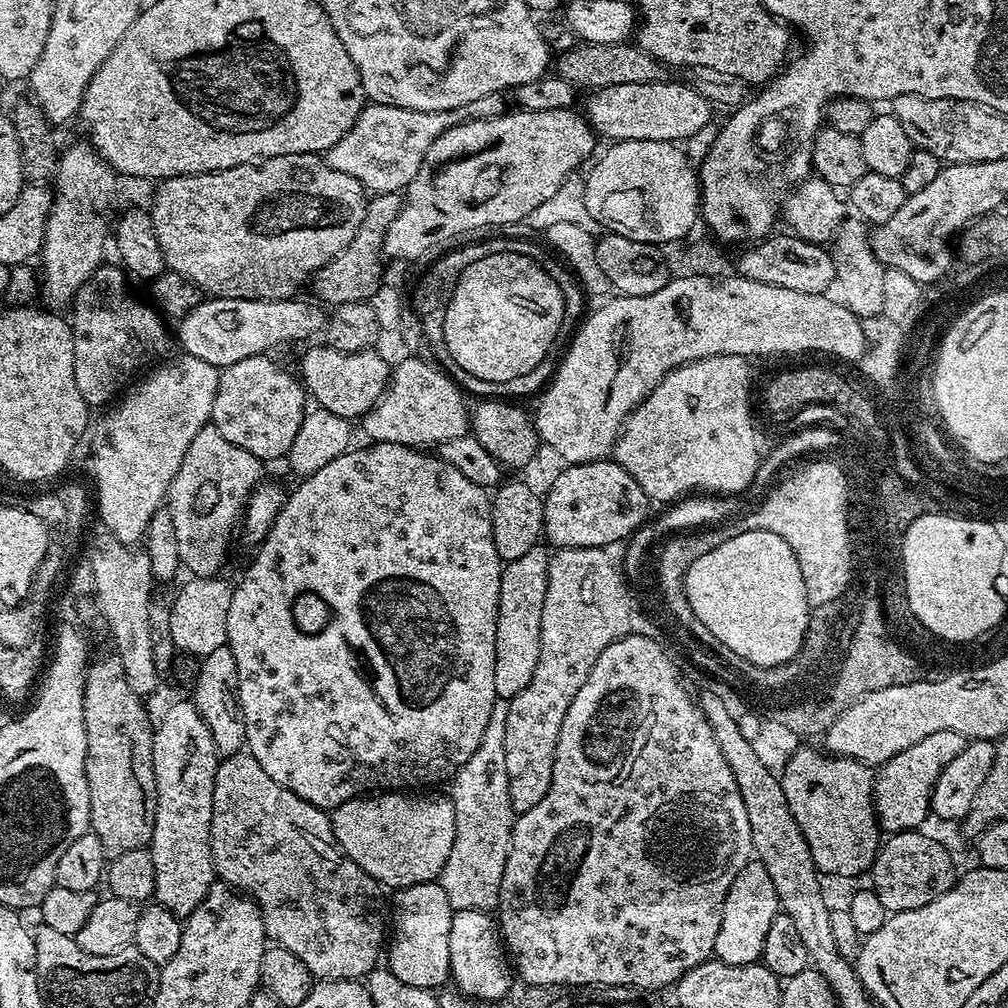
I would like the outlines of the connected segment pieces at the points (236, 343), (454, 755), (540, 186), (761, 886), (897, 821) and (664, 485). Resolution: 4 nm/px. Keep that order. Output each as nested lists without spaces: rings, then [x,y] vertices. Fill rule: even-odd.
[[[204,298],[201,299],[199,306],[194,310],[190,310],[190,314],[186,314],[184,319],[179,321],[178,328],[180,328],[180,344],[181,349],[185,353],[193,355],[194,358],[205,359],[210,365],[223,370],[234,366],[234,362],[242,362],[242,358],[250,358],[251,356],[262,356],[271,353],[271,348],[276,348],[279,344],[288,344],[291,340],[304,340],[307,336],[312,336],[316,331],[323,329],[326,324],[325,313],[320,313],[321,309],[315,303],[307,304],[306,301],[300,300],[301,298],[289,298],[286,300],[235,300],[234,298]]]
[[[375,442],[367,445],[369,448],[356,448],[344,452],[340,457],[334,458],[320,470],[314,471],[309,476],[299,481],[293,492],[287,493],[282,510],[278,518],[274,518],[274,526],[266,534],[266,538],[255,549],[256,557],[248,564],[248,569],[240,576],[240,581],[235,581],[232,597],[230,598],[230,614],[226,614],[227,646],[234,654],[238,672],[238,694],[236,700],[242,710],[242,718],[246,722],[246,750],[278,782],[278,786],[286,786],[298,798],[310,802],[314,806],[331,810],[342,806],[342,802],[352,800],[355,796],[365,794],[379,794],[385,790],[416,790],[419,784],[440,784],[451,781],[459,768],[467,762],[470,754],[478,750],[478,742],[482,742],[482,733],[486,731],[486,722],[490,722],[490,710],[494,710],[497,700],[494,690],[494,658],[496,657],[496,627],[498,626],[498,602],[500,601],[500,574],[502,561],[498,550],[494,550],[494,530],[492,529],[492,510],[490,496],[485,489],[469,482],[465,476],[458,474],[454,466],[444,463],[439,455],[412,447],[411,444],[395,444],[394,442]]]
[[[563,108],[562,110],[538,110],[537,112],[526,112],[523,110],[515,110],[516,112],[512,112],[512,110],[505,111],[502,116],[487,116],[486,118],[482,118],[481,120],[467,119],[463,124],[455,124],[453,128],[450,130],[446,130],[443,132],[438,138],[434,138],[434,142],[430,146],[430,150],[426,150],[426,158],[422,158],[422,166],[418,170],[418,174],[414,174],[414,178],[410,183],[408,183],[406,191],[402,196],[402,203],[400,205],[400,213],[398,214],[398,218],[394,218],[394,222],[390,222],[390,230],[386,230],[386,238],[384,239],[384,250],[383,255],[385,257],[391,258],[393,256],[396,260],[416,260],[420,255],[423,254],[427,248],[432,248],[435,244],[444,244],[447,245],[449,242],[447,240],[452,240],[455,236],[464,236],[467,232],[476,232],[479,228],[484,228],[487,224],[516,224],[519,222],[527,221],[528,215],[530,214],[530,210],[535,210],[537,206],[539,206],[542,202],[547,202],[548,199],[552,197],[555,192],[558,191],[558,186],[562,186],[562,182],[564,181],[564,177],[573,175],[577,171],[576,168],[580,163],[583,162],[584,159],[587,158],[588,155],[591,154],[592,151],[595,153],[597,151],[596,148],[596,140],[598,141],[597,133],[593,132],[591,124],[588,123],[587,119],[583,115],[580,116],[576,113],[576,110],[572,108]]]
[[[755,858],[748,861],[738,878],[730,882],[726,902],[722,906],[722,926],[718,926],[718,938],[714,938],[715,959],[730,966],[755,964],[763,957],[766,934],[770,931],[770,922],[781,915],[778,894],[774,891],[774,882],[762,862]]]
[[[938,730],[922,742],[914,742],[902,754],[894,754],[882,766],[884,772],[874,780],[874,803],[880,827],[885,833],[911,832],[919,829],[924,819],[929,819],[932,788],[938,782],[940,772],[958,754],[962,754],[966,738],[954,730]]]
[[[730,354],[691,360],[689,364],[683,364],[674,371],[666,373],[662,382],[658,386],[654,386],[652,393],[628,415],[628,420],[620,430],[620,437],[616,439],[614,459],[635,478],[638,486],[642,486],[649,501],[675,502],[689,494],[740,494],[743,493],[743,488],[746,490],[752,488],[751,479],[760,469],[762,452],[756,449],[756,428],[752,425],[752,372],[748,369],[748,364],[749,361],[745,357],[731,356]]]

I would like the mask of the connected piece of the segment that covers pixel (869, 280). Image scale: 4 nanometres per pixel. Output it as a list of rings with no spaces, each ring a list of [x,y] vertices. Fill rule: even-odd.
[[[859,218],[844,219],[830,241],[830,251],[836,271],[835,287],[840,288],[840,303],[845,304],[855,316],[860,317],[861,321],[879,317],[884,311],[885,303],[885,267],[872,249],[869,225]]]

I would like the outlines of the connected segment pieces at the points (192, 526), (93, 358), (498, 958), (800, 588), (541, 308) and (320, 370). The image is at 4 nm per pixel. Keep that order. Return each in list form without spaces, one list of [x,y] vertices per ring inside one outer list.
[[[212,423],[195,435],[185,458],[169,486],[166,506],[174,518],[180,563],[196,578],[212,578],[228,556],[232,531],[237,531],[242,513],[256,485],[261,483],[262,461],[257,456],[226,442]]]
[[[107,264],[93,272],[70,302],[74,378],[78,382],[78,394],[82,394],[89,406],[111,405],[136,376],[135,372],[139,368],[147,369],[153,363],[151,360],[168,348],[165,317],[151,303],[143,304],[128,293],[129,281],[123,267]]]
[[[456,910],[453,911],[450,922],[450,980],[457,992],[473,1000],[503,1000],[509,995],[508,987],[514,981],[514,972],[497,921],[490,917],[488,912]]]
[[[750,530],[746,534],[738,534],[738,538],[730,538],[730,542],[722,542],[722,546],[710,550],[710,554],[702,554],[686,570],[684,593],[686,598],[690,598],[690,610],[694,610],[694,614],[698,614],[698,622],[706,625],[710,634],[714,634],[714,638],[718,638],[722,642],[722,646],[730,646],[730,650],[734,650],[734,654],[738,654],[746,662],[757,664],[763,668],[777,667],[779,664],[796,658],[801,646],[803,646],[804,636],[808,633],[809,605],[802,570],[798,566],[796,555],[790,550],[790,546],[786,542],[782,542],[782,538],[778,538],[778,534],[770,534],[762,530]]]
[[[495,252],[486,258],[478,258],[478,262],[474,262],[470,266],[466,266],[466,270],[458,278],[458,282],[454,286],[452,296],[445,306],[444,312],[444,330],[446,350],[454,362],[460,367],[464,376],[477,376],[486,382],[502,382],[508,384],[510,378],[522,378],[522,374],[530,374],[530,370],[534,370],[534,366],[538,366],[542,361],[549,359],[548,351],[552,348],[552,343],[560,336],[560,327],[564,324],[564,292],[561,281],[554,279],[548,273],[547,267],[539,260],[533,260],[531,256],[523,256],[517,252]]]
[[[320,342],[317,348],[308,348],[300,360],[299,379],[307,395],[321,404],[323,411],[334,417],[352,422],[362,418],[384,397],[390,379],[390,364],[376,350],[343,352]]]

